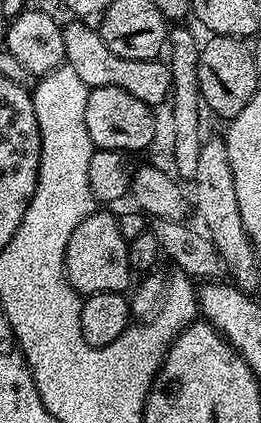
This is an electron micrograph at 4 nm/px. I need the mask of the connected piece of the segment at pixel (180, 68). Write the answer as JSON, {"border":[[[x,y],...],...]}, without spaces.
{"border":[[[173,26],[167,32],[167,63],[173,79],[171,105],[173,104],[173,160],[177,163],[176,175],[182,181],[192,181],[195,166],[199,164],[199,150],[203,143],[201,136],[201,112],[203,101],[199,90],[199,39],[189,28]]]}

